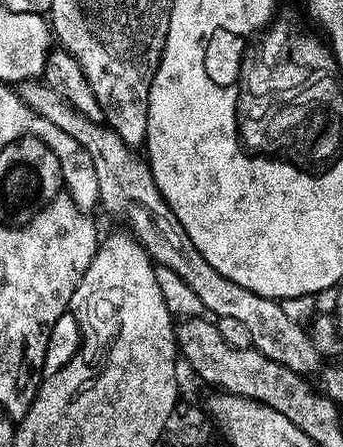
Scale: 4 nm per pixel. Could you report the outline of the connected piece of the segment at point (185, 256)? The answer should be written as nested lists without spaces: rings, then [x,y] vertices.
[[[32,80],[19,84],[18,94],[31,111],[44,117],[52,125],[57,125],[58,129],[64,129],[90,153],[98,178],[99,206],[102,209],[104,207],[112,217],[124,215],[132,237],[143,245],[144,251],[159,268],[177,273],[215,318],[231,317],[239,320],[249,330],[252,346],[263,356],[303,375],[319,368],[318,361],[322,357],[312,344],[309,332],[301,324],[290,320],[277,300],[243,289],[234,281],[223,277],[202,257],[185,227],[166,205],[147,162],[141,156],[136,156],[139,154],[132,152],[113,130],[105,124],[96,124],[91,116],[75,111],[42,81]]]

